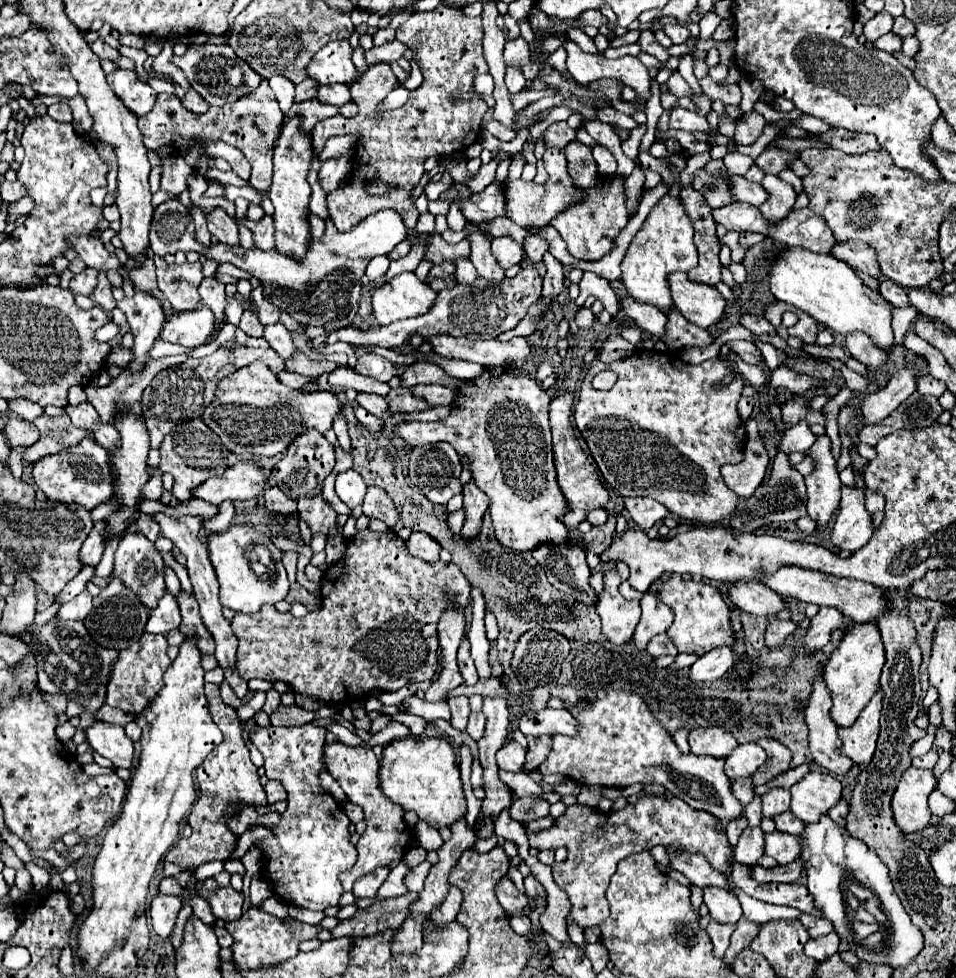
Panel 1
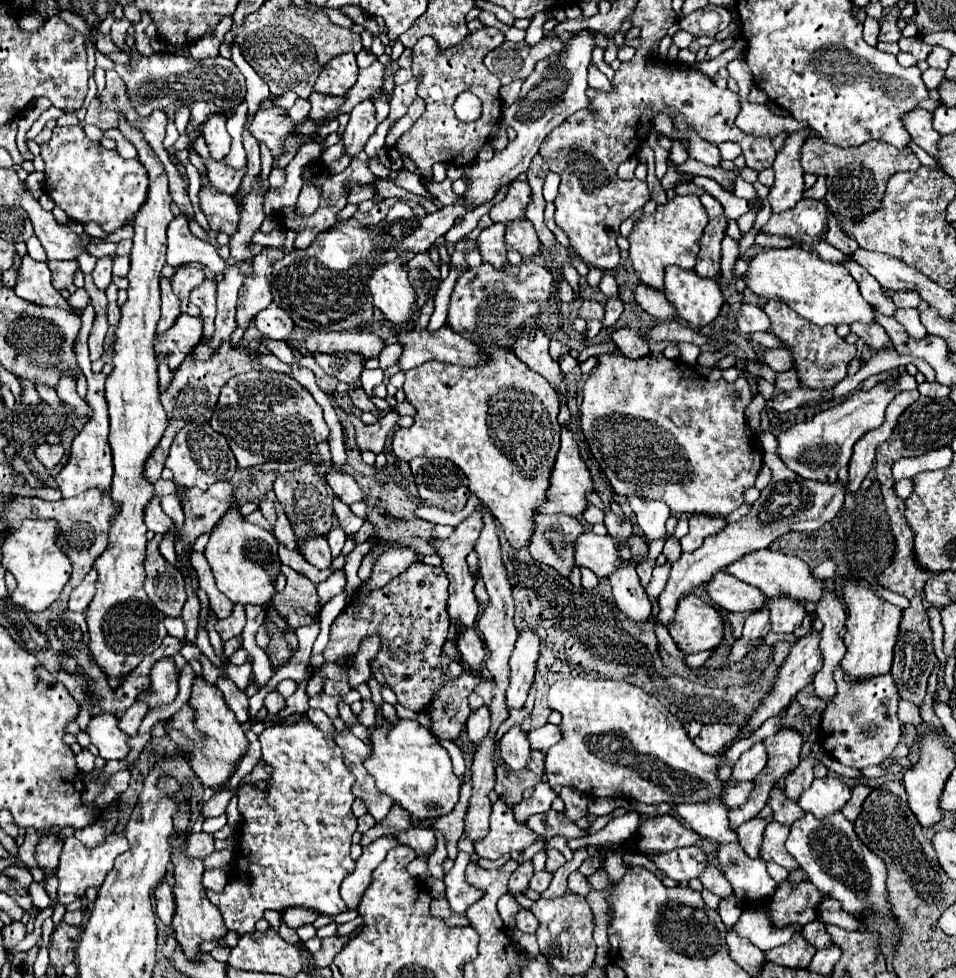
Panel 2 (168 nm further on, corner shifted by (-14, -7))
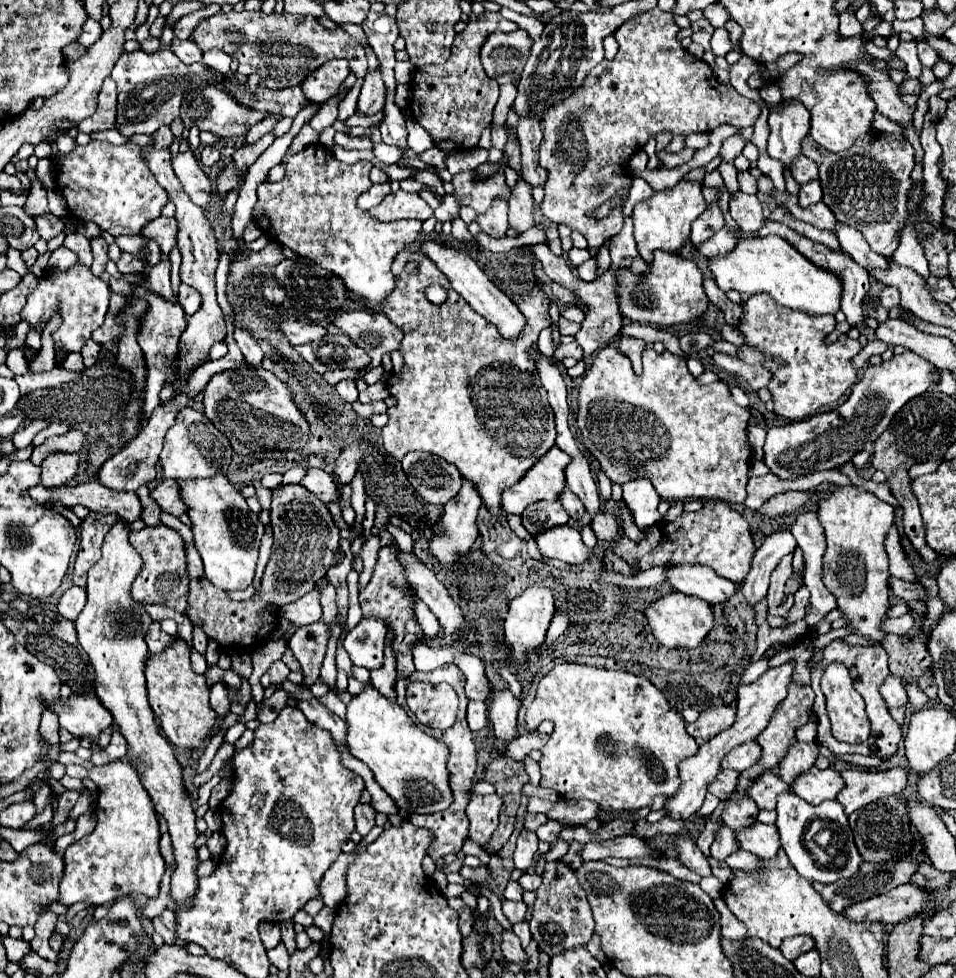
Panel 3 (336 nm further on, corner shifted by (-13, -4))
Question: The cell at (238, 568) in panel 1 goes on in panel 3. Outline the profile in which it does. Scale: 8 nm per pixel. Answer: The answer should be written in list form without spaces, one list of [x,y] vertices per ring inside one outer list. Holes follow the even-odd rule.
[[[212,475],[208,479],[180,479],[178,487],[180,499],[188,507],[194,547],[204,561],[208,581],[224,591],[246,589],[254,579],[258,547],[264,535],[264,525],[258,521],[258,515],[250,511],[246,499],[224,475]]]

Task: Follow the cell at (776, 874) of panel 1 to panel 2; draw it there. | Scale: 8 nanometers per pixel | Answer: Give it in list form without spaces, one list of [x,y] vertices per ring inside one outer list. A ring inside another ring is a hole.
[[[723,844],[719,848],[719,860],[723,874],[739,900],[757,902],[775,894],[777,882],[767,874],[765,862],[751,860],[739,844]]]

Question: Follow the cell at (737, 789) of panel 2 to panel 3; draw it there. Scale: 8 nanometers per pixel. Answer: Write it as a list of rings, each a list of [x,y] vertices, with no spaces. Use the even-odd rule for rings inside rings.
[[[720,769],[714,783],[710,783],[708,791],[716,795],[720,801],[724,801],[736,789],[736,785],[738,785],[738,773],[732,769]]]

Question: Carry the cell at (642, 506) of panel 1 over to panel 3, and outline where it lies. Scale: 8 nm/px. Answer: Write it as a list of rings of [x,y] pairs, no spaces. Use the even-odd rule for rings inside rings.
[[[632,479],[622,485],[622,491],[622,499],[632,509],[636,525],[640,529],[646,529],[662,519],[658,513],[660,497],[654,491],[650,479]]]

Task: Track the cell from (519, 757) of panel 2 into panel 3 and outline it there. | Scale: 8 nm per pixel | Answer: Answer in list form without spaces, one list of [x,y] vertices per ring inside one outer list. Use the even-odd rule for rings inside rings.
[[[494,689],[492,691],[488,715],[494,725],[494,735],[498,739],[510,743],[516,737],[518,709],[520,709],[520,699],[516,699],[510,689]]]

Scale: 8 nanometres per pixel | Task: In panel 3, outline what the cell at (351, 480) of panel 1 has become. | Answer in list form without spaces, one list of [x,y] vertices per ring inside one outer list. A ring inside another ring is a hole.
[[[310,469],[298,485],[306,487],[310,493],[314,493],[324,503],[328,503],[328,501],[332,501],[340,495],[340,491],[336,487],[336,481],[334,481],[334,475],[322,471],[322,469]]]

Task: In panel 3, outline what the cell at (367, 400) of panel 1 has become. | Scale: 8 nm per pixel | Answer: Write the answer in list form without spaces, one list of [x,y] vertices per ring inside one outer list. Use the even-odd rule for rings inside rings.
[[[340,381],[340,383],[336,383],[334,387],[336,387],[338,395],[340,395],[344,401],[348,401],[348,403],[358,401],[358,389],[356,389],[354,381]]]

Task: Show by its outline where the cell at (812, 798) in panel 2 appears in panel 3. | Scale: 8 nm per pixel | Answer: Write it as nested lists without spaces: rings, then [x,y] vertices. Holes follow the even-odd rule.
[[[812,767],[812,771],[802,773],[792,783],[792,791],[812,805],[820,805],[826,799],[836,799],[842,787],[844,787],[844,779],[832,767],[828,769]]]

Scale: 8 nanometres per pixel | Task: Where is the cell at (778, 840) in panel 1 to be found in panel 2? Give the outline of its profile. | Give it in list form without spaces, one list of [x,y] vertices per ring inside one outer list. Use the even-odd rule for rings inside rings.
[[[769,822],[767,828],[765,828],[765,838],[763,838],[763,848],[761,848],[761,858],[765,862],[775,862],[783,868],[787,868],[789,872],[799,866],[795,862],[795,858],[791,858],[791,854],[787,854],[787,848],[785,848],[785,840],[787,840],[787,834],[789,834],[789,828],[779,824],[779,822]]]

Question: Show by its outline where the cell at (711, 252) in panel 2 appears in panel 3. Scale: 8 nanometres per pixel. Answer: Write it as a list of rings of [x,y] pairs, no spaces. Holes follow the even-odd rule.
[[[704,187],[702,189],[704,197],[706,197],[706,211],[692,223],[692,233],[690,233],[690,241],[694,245],[710,239],[716,231],[720,231],[724,227],[724,215],[718,207],[718,199],[720,199],[720,193],[718,189],[712,189],[712,187]]]

